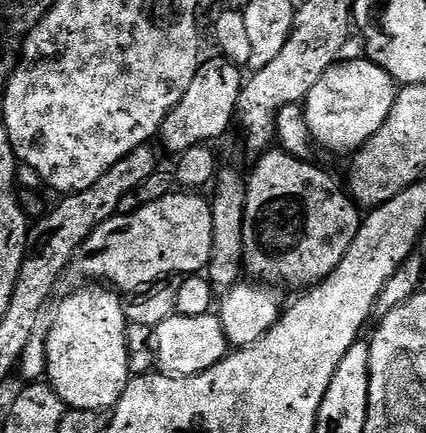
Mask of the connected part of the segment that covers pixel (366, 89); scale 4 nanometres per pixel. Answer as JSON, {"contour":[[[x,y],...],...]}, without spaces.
{"contour":[[[341,60],[333,65],[330,71],[326,71],[326,75],[322,75],[322,79],[319,79],[318,83],[310,88],[302,104],[304,118],[310,127],[313,142],[319,148],[321,145],[322,148],[329,149],[332,153],[348,153],[347,155],[352,155],[376,134],[378,127],[382,127],[382,123],[386,123],[386,115],[390,115],[390,111],[396,102],[398,82],[385,69],[378,67],[370,60],[348,60]]]}

